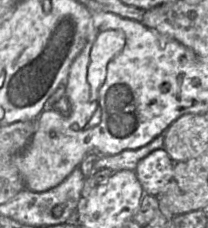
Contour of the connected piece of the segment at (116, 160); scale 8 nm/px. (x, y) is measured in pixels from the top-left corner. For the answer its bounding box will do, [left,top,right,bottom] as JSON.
[94,134,164,172]

